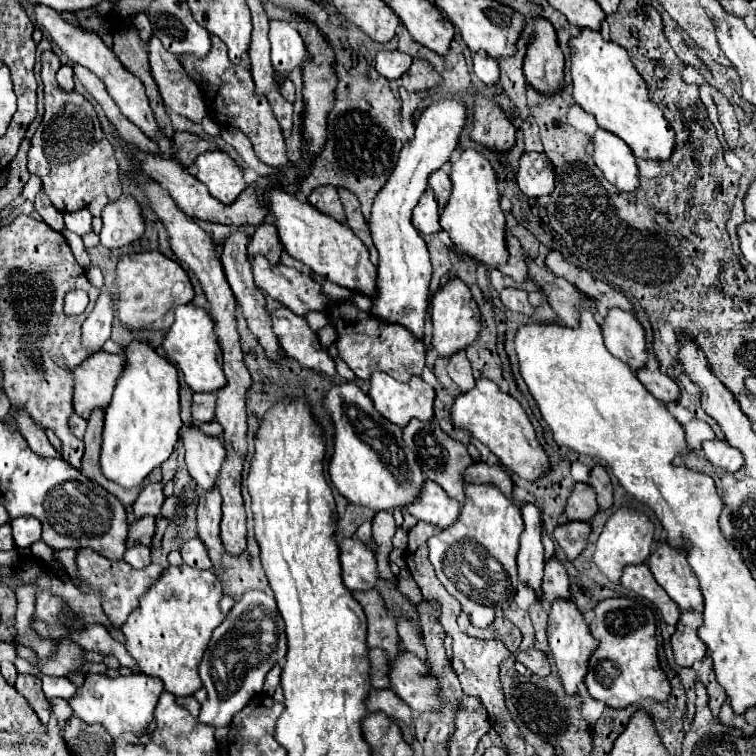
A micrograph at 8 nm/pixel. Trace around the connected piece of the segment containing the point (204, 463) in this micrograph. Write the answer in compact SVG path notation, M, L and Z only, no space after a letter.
M196 426L182 428L182 440L186 448L186 466L196 482L196 486L204 492L216 486L222 462L226 458L226 450L218 438L202 436Z

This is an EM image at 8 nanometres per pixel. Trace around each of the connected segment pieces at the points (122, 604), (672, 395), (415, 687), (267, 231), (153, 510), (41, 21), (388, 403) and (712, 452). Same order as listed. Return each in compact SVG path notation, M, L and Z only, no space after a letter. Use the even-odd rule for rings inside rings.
M80 550L76 556L76 564L78 564L78 572L80 576L92 586L98 588L102 592L102 608L108 616L108 620L114 626L122 626L128 618L128 614L138 606L138 600L146 594L146 590L150 590L150 586L158 580L158 576L162 574L162 568L158 564L150 564L142 570L134 570L130 568L126 562L114 562L104 558L102 554L94 552L94 550Z
M640 368L636 372L636 378L648 388L650 394L654 394L660 402L668 404L668 402L676 402L680 388L678 384L668 378L668 374L664 374L662 370L650 370L650 368Z
M408 650L398 652L396 658L390 662L390 688L396 692L398 698L402 698L416 712L434 712L434 710L440 710L442 706L442 702L436 696L438 684L428 676L426 664Z
M260 224L256 234L248 242L248 258L252 260L256 254L262 254L270 264L278 264L282 254L282 244L276 236L274 224Z
M152 482L148 484L140 496L136 498L136 502L132 504L132 510L134 510L134 518L138 516L158 516L160 512L160 506L162 506L162 500L164 500L164 492L162 492L162 482Z
M34 6L34 16L36 16L36 26L42 28L44 32L48 32L50 40L70 58L70 62L76 62L84 68L88 68L90 72L94 72L104 84L106 84L106 90L108 94L112 96L112 100L118 104L120 112L130 120L134 122L148 138L156 140L158 146L162 146L162 154L172 154L172 148L170 148L170 140L166 140L160 132L160 128L156 126L156 120L152 116L152 110L148 106L148 98L144 94L144 86L142 82L130 74L128 70L124 70L124 66L120 64L120 60L114 56L114 52L92 32L84 32L82 28L76 28L68 22L62 22L60 20L60 14L54 12L52 8L46 8L46 6Z
M374 372L370 378L368 396L374 408L392 424L406 426L408 420L418 418L422 422L432 420L434 388L422 378L414 376L408 382L398 382L386 372Z
M724 440L702 442L702 454L710 464L714 464L716 468L722 468L730 474L738 472L744 464L744 456L734 446L726 444Z

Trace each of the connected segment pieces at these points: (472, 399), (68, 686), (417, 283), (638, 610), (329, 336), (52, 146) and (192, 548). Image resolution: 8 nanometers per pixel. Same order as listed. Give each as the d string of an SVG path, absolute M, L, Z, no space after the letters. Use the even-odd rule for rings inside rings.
M486 378L476 380L476 386L464 394L458 394L450 408L452 422L456 428L470 432L478 438L490 452L502 462L504 468L516 472L524 480L536 480L544 470L548 470L548 456L536 440L534 428L522 410L522 406L510 396L498 390L498 386Z
M40 674L40 680L42 680L42 690L48 700L52 700L52 698L70 700L72 696L76 696L74 692L78 692L78 686L74 682L70 682L68 678L52 678L52 676Z
M440 98L432 102L426 110L422 110L416 132L410 142L404 144L400 150L398 164L390 174L384 188L376 194L372 214L370 214L370 232L374 246L380 254L378 260L378 274L376 274L376 294L372 296L372 314L408 328L414 332L418 340L424 340L424 326L428 314L428 286L432 278L432 264L426 242L412 226L410 216L414 204L428 188L430 172L442 168L460 138L460 132L466 126L466 106L460 98Z
M608 598L598 602L590 632L600 642L590 656L584 680L594 700L610 708L626 708L644 698L656 702L666 702L670 698L670 682L658 664L654 612L644 602L632 598Z
M326 324L326 326L324 326L322 330L318 330L316 334L318 334L320 344L322 344L324 348L332 346L332 344L334 344L334 340L336 340L336 332L334 332L334 326L332 326L332 324Z
M54 52L42 54L42 82L44 82L44 118L32 136L28 152L28 172L38 174L46 194L60 212L76 212L86 208L94 198L106 194L108 200L122 196L118 180L118 162L114 148L102 132L94 106L78 92L62 92L56 82L60 60Z
M194 538L194 540L188 540L184 546L182 546L182 558L184 558L184 564L188 564L190 568L196 568L196 570L208 570L212 568L210 564L210 558L206 554L206 548L204 544Z

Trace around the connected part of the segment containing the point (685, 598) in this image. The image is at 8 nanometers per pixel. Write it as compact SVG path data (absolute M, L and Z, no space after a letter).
M666 542L658 544L648 560L654 580L666 590L666 594L678 604L680 612L702 612L704 598L698 588L698 580L686 572L682 552L674 552Z

